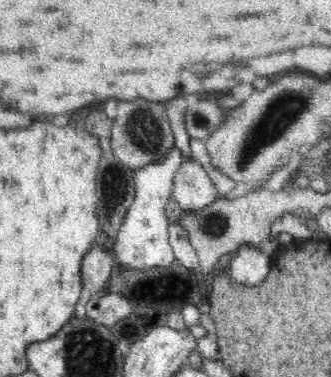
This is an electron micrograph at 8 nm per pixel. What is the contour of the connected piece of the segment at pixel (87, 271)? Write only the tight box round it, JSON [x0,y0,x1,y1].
[80,246,116,292]

